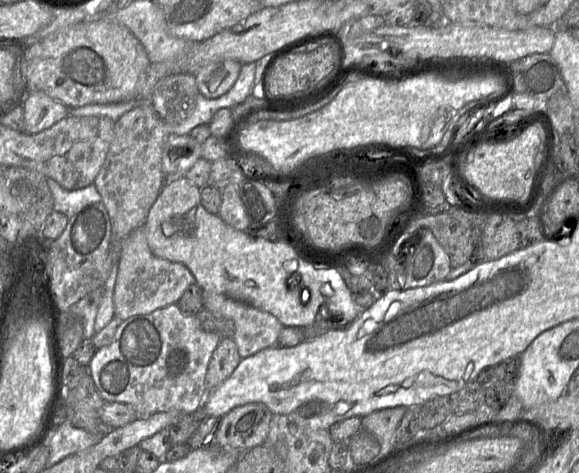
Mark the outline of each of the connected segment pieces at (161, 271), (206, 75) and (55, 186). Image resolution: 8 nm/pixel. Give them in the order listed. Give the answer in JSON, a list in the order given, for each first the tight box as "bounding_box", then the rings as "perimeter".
[{"bounding_box":[114,223,195,320],"perimeter":[[[144,223],[121,245],[114,287],[115,317],[125,320],[177,304],[187,287],[194,283],[195,278],[185,265],[159,258],[152,253],[147,242]]]},{"bounding_box":[195,59,242,99],"perimeter":[[[222,59],[199,69],[195,76],[197,87],[203,96],[209,99],[226,94],[235,84],[242,64],[232,59]]]},{"bounding_box":[46,178,102,218],"perimeter":[[[52,178],[46,179],[53,197],[53,210],[68,218],[87,206],[102,202],[94,183],[78,190],[66,190]]]}]

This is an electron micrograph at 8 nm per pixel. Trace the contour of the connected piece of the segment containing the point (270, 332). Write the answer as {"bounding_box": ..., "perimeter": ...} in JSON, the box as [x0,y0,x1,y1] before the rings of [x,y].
{"bounding_box":[202,290,286,358],"perimeter":[[[202,290],[202,293],[204,308],[233,321],[233,339],[241,358],[275,346],[282,329],[286,328],[269,312],[212,291]]]}

